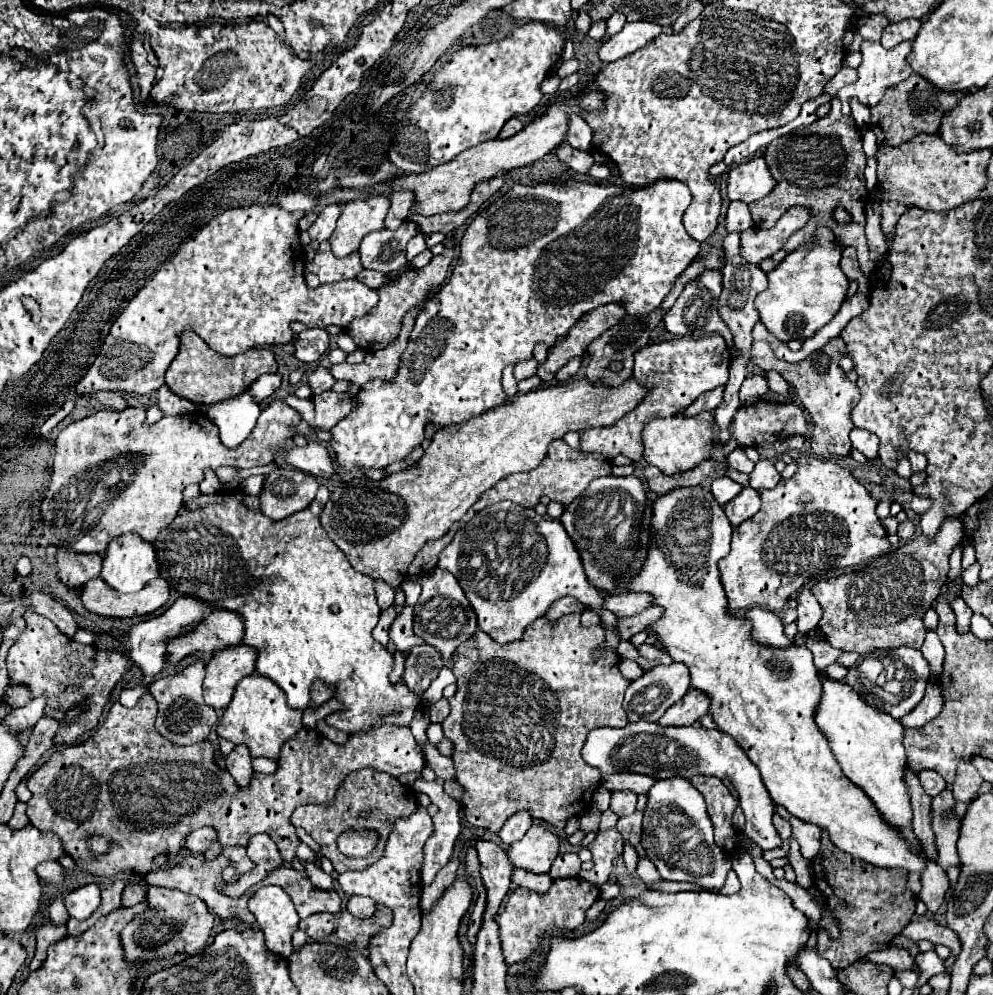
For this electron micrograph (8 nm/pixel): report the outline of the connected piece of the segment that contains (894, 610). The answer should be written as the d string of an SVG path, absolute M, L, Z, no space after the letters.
M947 518L933 538L919 534L913 540L909 540L905 546L901 546L881 558L871 560L865 568L817 582L811 588L811 592L815 594L819 604L823 606L823 618L819 622L819 630L823 632L825 640L833 648L855 650L865 656L873 654L875 650L895 650L899 646L909 646L909 648L919 650L925 640L925 634L927 634L927 628L923 624L923 616L933 606L933 602L937 600L937 596L941 592L941 586L947 580L949 556L959 542L963 542L961 522Z

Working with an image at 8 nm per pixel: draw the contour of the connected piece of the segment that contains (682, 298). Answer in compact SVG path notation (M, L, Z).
M703 270L701 276L693 278L691 282L685 284L683 292L679 294L677 302L671 306L671 310L663 316L665 328L677 336L687 336L687 338L701 338L709 334L721 334L729 346L733 346L733 338L725 322L717 314L717 304L719 304L719 294L723 290L721 286L723 274L719 270Z

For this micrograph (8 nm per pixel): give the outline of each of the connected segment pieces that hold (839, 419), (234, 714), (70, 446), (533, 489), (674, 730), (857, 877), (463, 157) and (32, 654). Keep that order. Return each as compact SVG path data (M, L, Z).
M841 336L831 338L823 350L815 350L813 354L809 354L805 360L789 364L785 360L777 360L771 346L767 342L753 342L753 354L751 354L751 362L757 364L763 370L775 370L779 372L789 384L795 386L795 392L799 396L799 402L805 406L805 410L811 414L811 420L815 424L813 432L811 432L811 450L817 456L845 456L851 450L851 442L849 442L849 432L853 430L853 422L849 418L851 408L859 402L859 388L857 384L849 382L847 374L841 370L839 360L845 356L845 342Z
M251 674L237 684L235 696L225 708L221 724L217 726L217 734L233 740L235 744L247 744L253 758L265 756L277 760L281 744L289 740L297 730L301 730L301 716L303 712L287 706L285 694L281 694L281 688L275 682L261 674Z
M271 400L265 410L261 412L261 418L257 420L257 426L253 430L253 434L249 434L249 438L235 446L235 448L225 448L223 442L219 440L219 430L215 426L213 420L209 420L207 416L203 414L177 414L177 416L163 416L159 422L155 424L145 424L145 410L143 408L125 408L125 410L99 410L83 420L77 420L73 424L69 424L55 440L55 456L53 456L53 474L51 474L51 482L49 482L49 490L45 494L45 500L41 502L41 508L39 508L39 514L41 514L41 520L43 522L49 522L55 526L55 532L53 532L53 544L57 544L59 548L71 548L75 552L97 552L97 554L103 554L109 546L111 540L119 538L121 534L125 532L137 532L141 534L141 538L145 540L157 540L157 536L161 534L161 530L165 530L177 516L179 508L181 508L181 498L183 498L183 490L185 486L189 484L199 484L203 478L205 478L205 468L211 468L211 470L217 470L219 466L235 466L235 468L253 468L253 466L265 466L269 464L277 452L281 452L285 448L285 442L287 438L291 436L305 436L309 440L317 440L317 434L315 430L303 420L303 416L291 408L289 404L285 404L283 400Z
M553 440L549 444L547 456L535 470L507 476L501 482L497 482L497 486L491 492L495 492L495 502L511 500L513 504L519 504L523 508L535 508L543 496L567 506L577 496L581 496L581 492L589 486L591 480L601 476L611 476L611 462L607 462L601 454L581 454L579 450L569 448L565 440Z
M631 722L625 728L595 728L589 732L585 746L581 750L583 760L601 770L601 776L611 776L617 772L637 772L647 774L655 780L695 774L717 776L735 786L741 798L741 808L745 812L746 823L743 832L749 840L759 844L763 850L781 846L781 838L773 828L773 800L761 782L757 766L745 756L737 742L721 732L693 726L659 726L657 722Z
M823 830L821 852L811 860L813 884L823 894L833 914L839 918L841 938L835 942L821 928L817 936L817 954L827 958L835 970L845 968L863 950L863 956L875 950L883 950L891 940L911 922L915 914L917 898L907 886L907 870L901 868L877 868L869 862L853 858L843 850L837 850Z
M589 90L585 94L575 94L571 98L553 102L541 116L539 120L527 124L519 134L501 140L501 138L493 138L487 142L481 142L469 150L463 150L461 154L457 154L457 158L453 158L449 164L441 164L433 170L421 172L421 174L403 174L399 178L395 178L389 188L377 186L373 192L383 192L383 194L391 194L391 190L399 190L399 188L409 188L415 192L415 206L411 208L411 212L419 212L423 216L431 216L431 214L441 214L441 212L451 212L451 210L461 210L467 206L469 202L469 194L475 186L475 182L481 180L489 180L501 172L519 168L519 166L527 166L533 164L535 160L543 158L545 154L557 150L557 146L561 146L567 140L567 130L569 130L569 116L571 114L587 114L587 112L597 112L603 110L607 102L607 96L601 90Z
M33 608L25 612L25 620L27 620L27 628L11 646L7 658L11 682L27 684L33 696L47 694L49 702L47 702L45 716L65 716L65 710L81 704L89 704L85 714L81 714L79 722L61 728L61 736L63 732L71 732L67 734L69 740L77 740L81 732L87 732L97 726L113 686L119 682L119 678L131 664L127 662L125 656L117 652L107 652L95 646L73 642L65 634L61 634L61 630L51 620L33 612Z

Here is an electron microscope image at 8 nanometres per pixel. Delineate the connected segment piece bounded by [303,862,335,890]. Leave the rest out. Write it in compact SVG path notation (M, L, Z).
M303 862L303 866L305 866L305 870L307 870L307 876L309 876L309 880L313 882L313 886L317 886L317 888L321 888L321 890L333 890L333 878L327 874L327 872L323 872L317 864L313 864L313 862Z

